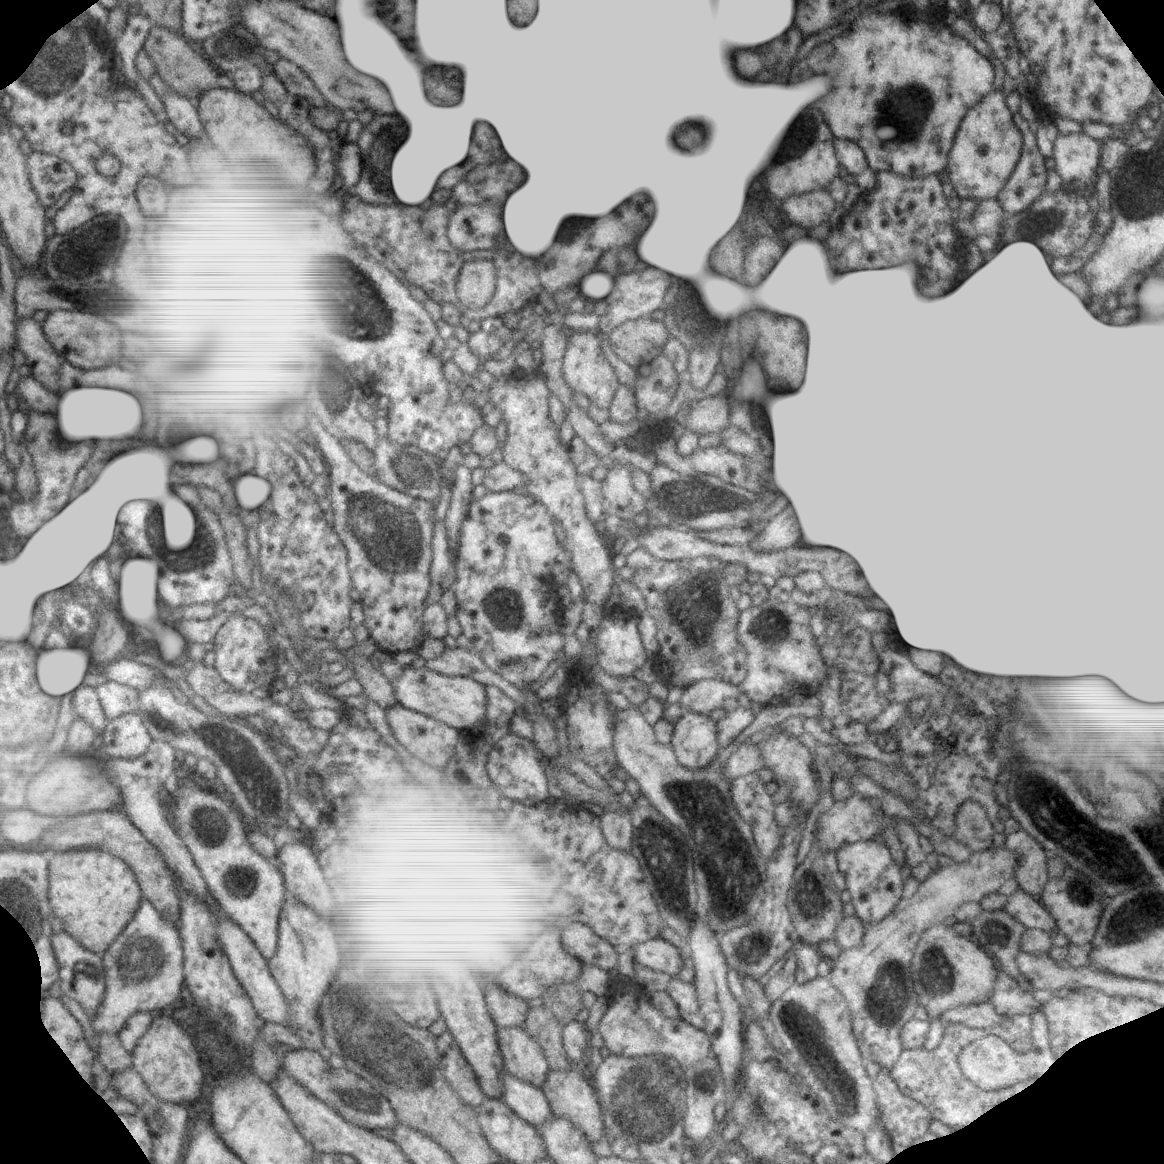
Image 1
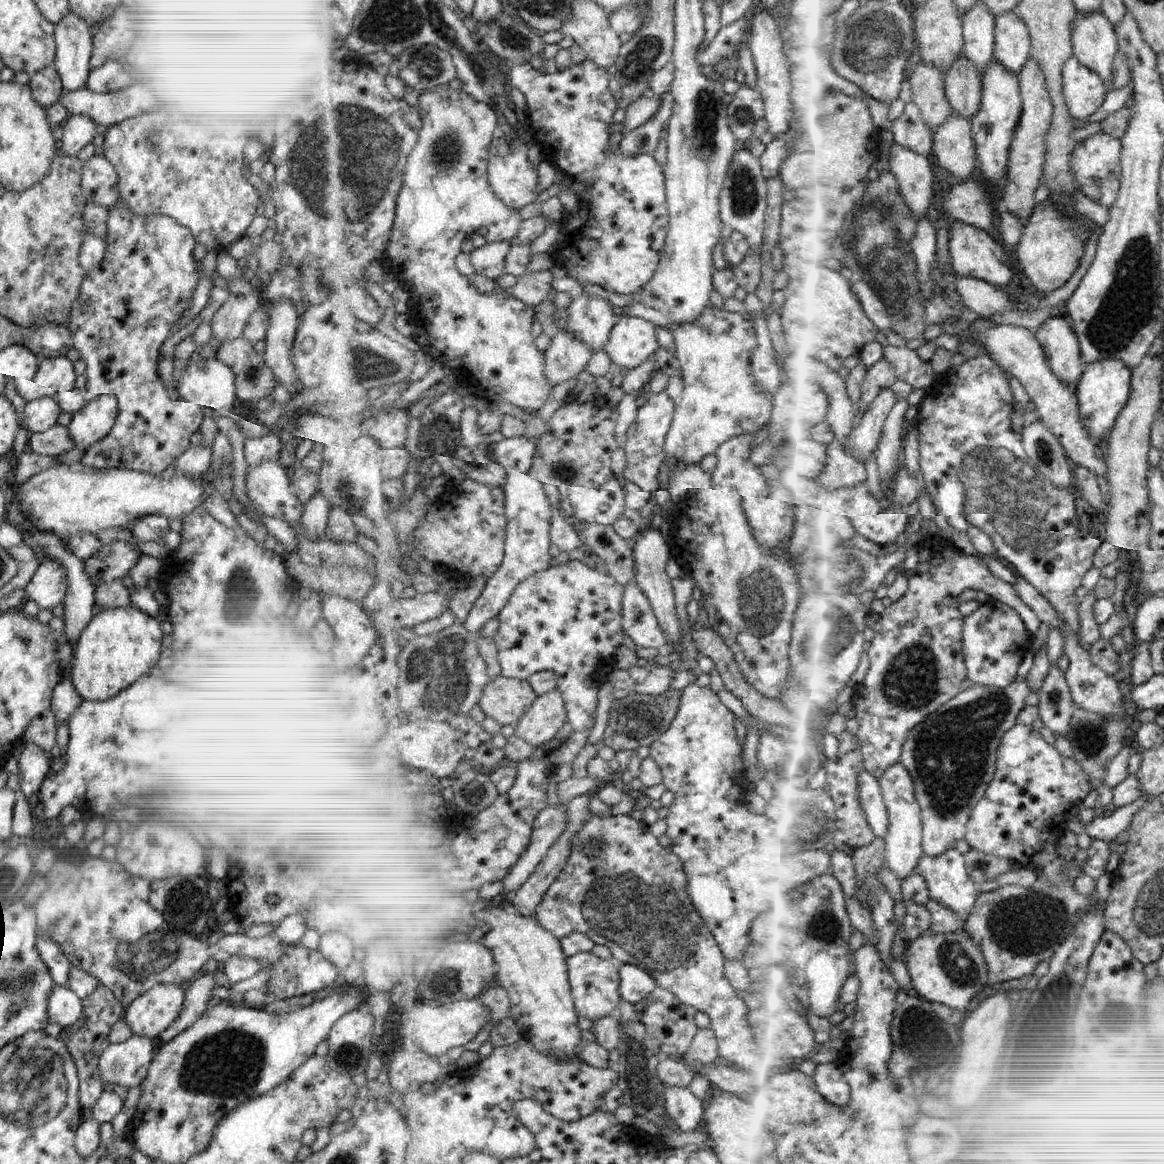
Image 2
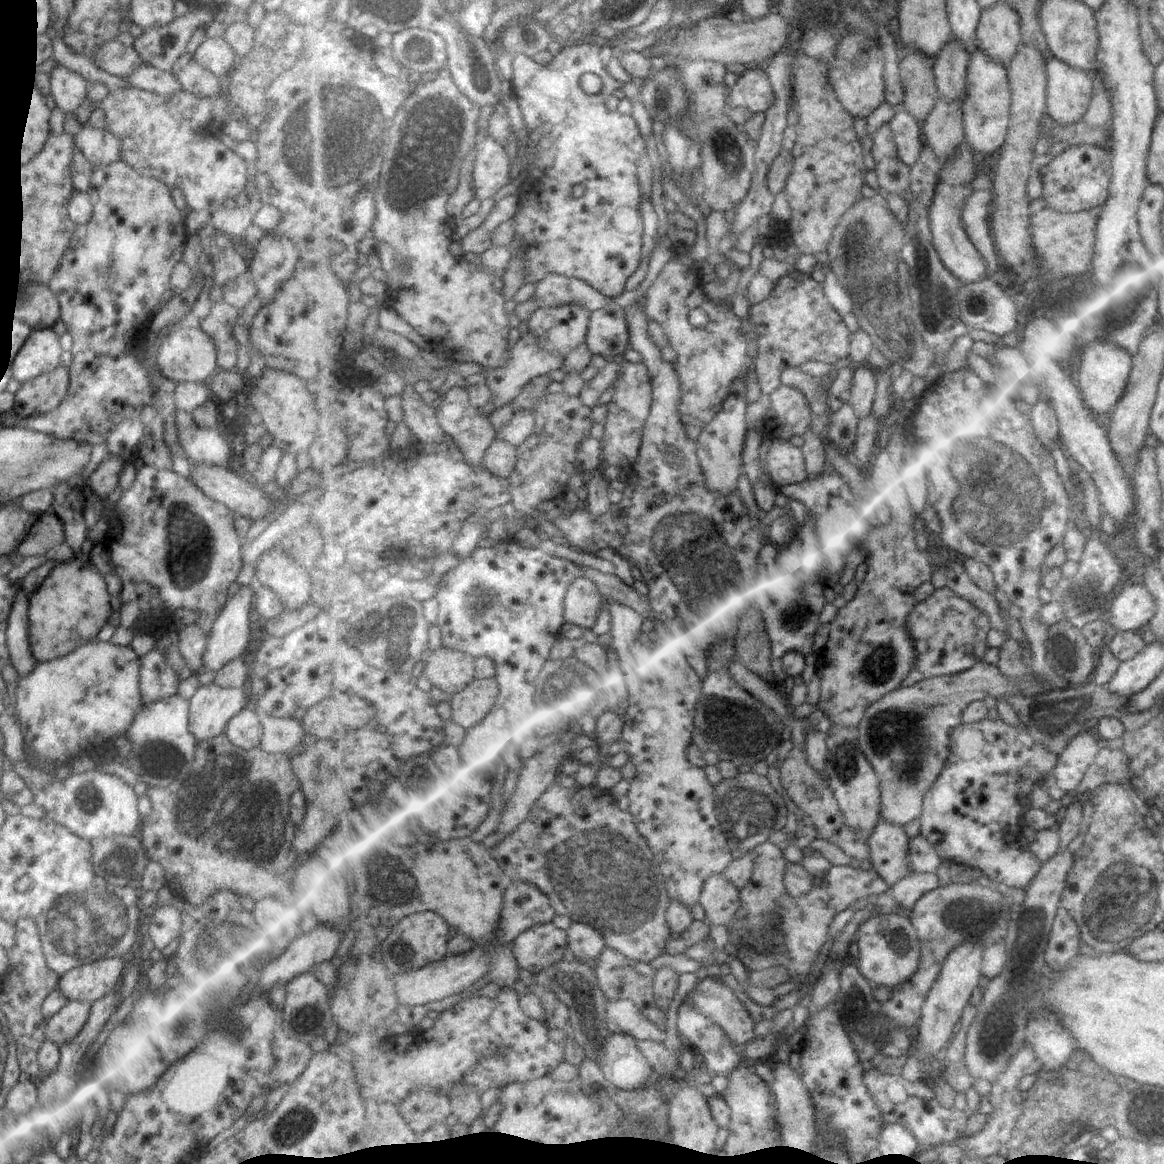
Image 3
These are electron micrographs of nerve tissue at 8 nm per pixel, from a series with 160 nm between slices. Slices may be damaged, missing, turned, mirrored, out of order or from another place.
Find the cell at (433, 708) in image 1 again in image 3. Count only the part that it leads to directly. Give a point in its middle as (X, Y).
(785, 462)

